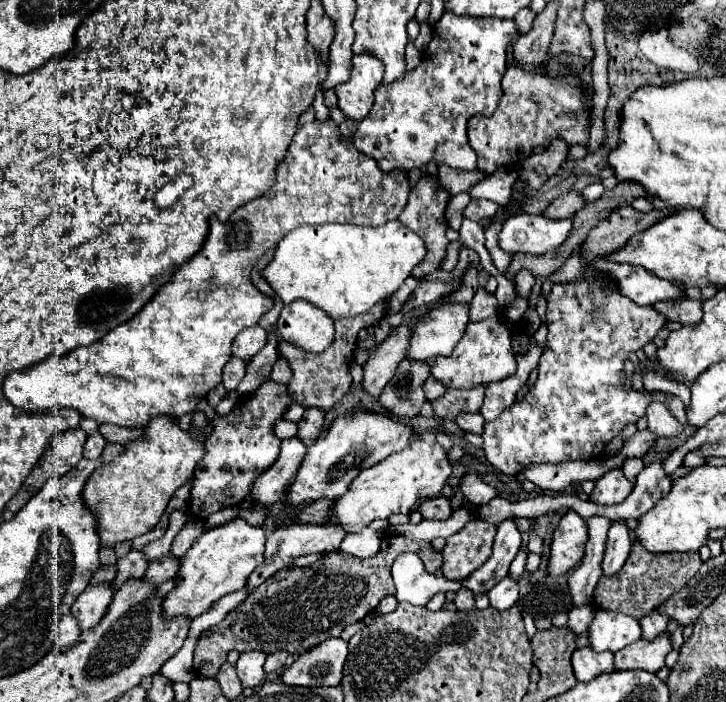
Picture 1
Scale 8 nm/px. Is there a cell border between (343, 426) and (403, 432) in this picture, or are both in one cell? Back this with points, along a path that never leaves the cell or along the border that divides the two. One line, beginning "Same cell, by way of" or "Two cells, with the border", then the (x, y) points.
Same cell, by way of (378, 428)

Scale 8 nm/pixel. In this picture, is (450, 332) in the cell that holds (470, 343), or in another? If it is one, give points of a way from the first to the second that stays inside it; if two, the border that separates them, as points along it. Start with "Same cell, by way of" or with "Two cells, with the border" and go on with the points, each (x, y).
Two cells, with the border (431, 362), (436, 357), (450, 356), (452, 354), (471, 320)

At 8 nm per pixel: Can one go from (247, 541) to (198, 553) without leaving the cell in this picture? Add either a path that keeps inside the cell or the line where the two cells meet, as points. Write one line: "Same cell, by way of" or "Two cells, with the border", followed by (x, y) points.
Same cell, by way of (243, 548), (202, 545)

